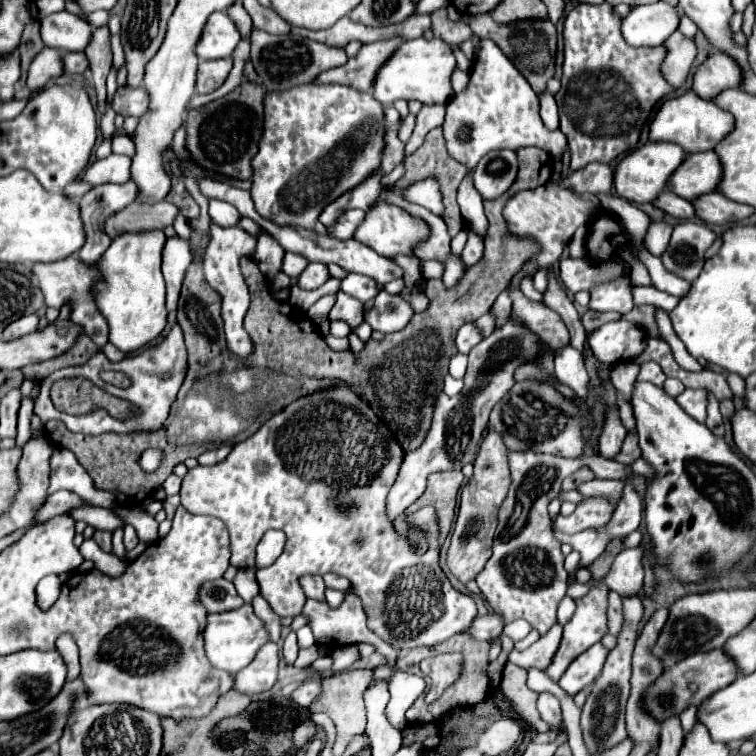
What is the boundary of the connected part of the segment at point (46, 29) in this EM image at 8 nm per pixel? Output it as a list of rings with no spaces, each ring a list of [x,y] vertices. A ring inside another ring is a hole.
[[[58,11],[40,21],[40,37],[46,47],[58,51],[84,51],[92,31],[86,21],[78,19],[78,15]]]

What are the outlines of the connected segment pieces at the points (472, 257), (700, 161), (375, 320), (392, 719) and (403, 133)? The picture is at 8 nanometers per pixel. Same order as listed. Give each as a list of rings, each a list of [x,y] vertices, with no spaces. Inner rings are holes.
[[[468,229],[468,241],[466,241],[466,247],[462,251],[462,259],[464,259],[466,267],[472,267],[482,257],[484,257],[484,241],[482,241],[480,235],[476,235]]]
[[[714,151],[706,153],[690,153],[686,155],[686,163],[674,171],[670,177],[670,191],[674,191],[682,199],[694,199],[704,193],[716,189],[722,175],[720,159]]]
[[[382,291],[374,301],[374,307],[368,311],[366,321],[376,331],[394,333],[394,331],[400,331],[412,315],[414,315],[414,309],[408,301],[404,301],[400,295],[390,295]]]
[[[392,671],[390,675],[390,703],[386,707],[386,719],[392,727],[402,731],[408,721],[404,717],[406,709],[422,695],[424,679],[418,675],[410,675],[406,671]]]
[[[408,115],[408,117],[402,121],[402,127],[400,127],[400,131],[398,131],[398,139],[400,139],[402,143],[406,143],[406,141],[410,139],[410,135],[412,135],[412,131],[414,131],[414,121],[416,121],[414,115]]]

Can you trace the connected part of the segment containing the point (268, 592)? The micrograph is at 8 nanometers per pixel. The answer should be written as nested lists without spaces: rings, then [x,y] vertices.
[[[334,385],[330,391],[306,395],[304,399],[290,403],[284,411],[266,421],[258,433],[236,443],[230,455],[218,465],[198,465],[190,469],[182,479],[180,504],[194,515],[210,515],[226,523],[232,551],[230,563],[238,569],[254,567],[254,549],[266,529],[280,529],[286,533],[284,553],[270,567],[256,571],[260,595],[280,617],[300,615],[306,601],[300,585],[304,575],[338,573],[350,581],[352,591],[362,599],[370,629],[394,649],[432,647],[462,631],[478,641],[500,637],[502,619],[496,613],[474,619],[474,597],[462,595],[450,585],[438,565],[438,545],[430,545],[424,555],[416,555],[410,543],[394,531],[392,523],[388,523],[384,515],[386,493],[396,479],[400,463],[400,445],[388,427],[372,413],[368,403],[356,397],[350,387]]]

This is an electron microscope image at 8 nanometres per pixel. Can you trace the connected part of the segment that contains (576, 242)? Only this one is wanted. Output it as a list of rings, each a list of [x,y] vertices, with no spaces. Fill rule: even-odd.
[[[586,226],[579,227],[568,243],[571,258],[583,258],[586,254],[585,238],[588,233]]]

